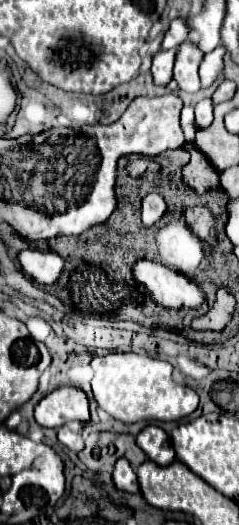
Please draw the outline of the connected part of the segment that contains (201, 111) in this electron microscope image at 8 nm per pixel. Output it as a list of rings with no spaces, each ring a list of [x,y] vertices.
[[[204,97],[202,101],[196,103],[194,113],[196,113],[196,123],[198,123],[200,127],[208,127],[208,125],[212,123],[212,109],[214,109],[212,97]]]

